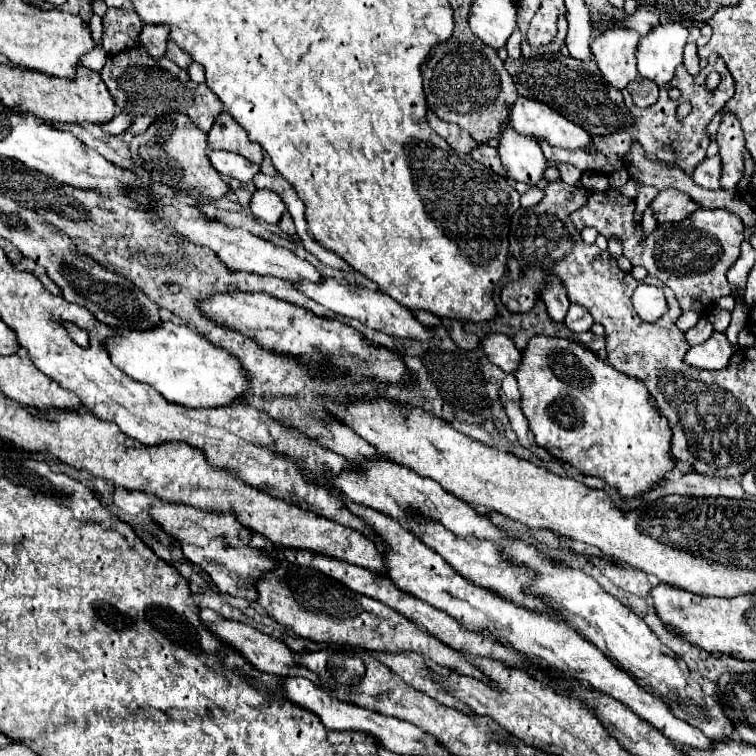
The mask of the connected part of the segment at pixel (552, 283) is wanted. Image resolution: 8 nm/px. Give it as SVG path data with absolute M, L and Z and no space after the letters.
M551 278L547 282L547 288L541 294L541 300L547 306L547 314L555 320L555 322L563 322L567 308L569 308L569 298L567 292L563 288L563 284L557 278Z

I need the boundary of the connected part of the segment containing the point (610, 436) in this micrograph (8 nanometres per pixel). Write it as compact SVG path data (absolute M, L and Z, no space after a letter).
M531 338L521 354L515 378L521 392L521 410L529 420L535 442L555 458L569 462L579 472L599 476L613 484L623 498L649 492L657 482L663 480L665 472L673 468L675 458L671 456L671 428L667 418L657 410L647 388L639 380L611 368L609 362L601 360L573 338Z

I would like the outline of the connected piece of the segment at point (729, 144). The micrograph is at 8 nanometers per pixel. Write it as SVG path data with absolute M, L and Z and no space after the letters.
M723 114L719 130L715 134L717 144L721 146L721 158L723 158L723 176L721 186L725 190L735 192L739 178L745 170L745 142L743 142L743 130L741 122L735 118L735 114Z

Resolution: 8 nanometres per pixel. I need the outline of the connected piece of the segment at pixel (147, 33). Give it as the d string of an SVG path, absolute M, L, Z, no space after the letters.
M153 24L153 26L143 26L139 42L147 48L147 52L153 58L159 58L165 54L165 46L167 46L167 38L169 38L169 26L167 24Z

